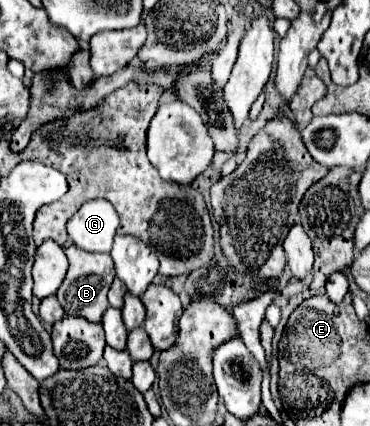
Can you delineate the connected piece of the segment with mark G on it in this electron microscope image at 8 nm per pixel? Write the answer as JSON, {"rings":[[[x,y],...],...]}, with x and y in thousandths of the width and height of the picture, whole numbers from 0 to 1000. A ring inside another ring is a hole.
{"rings":[[[241,469],[181,521],[181,545],[235,592],[295,592],[316,531],[322,507],[289,469]]]}

